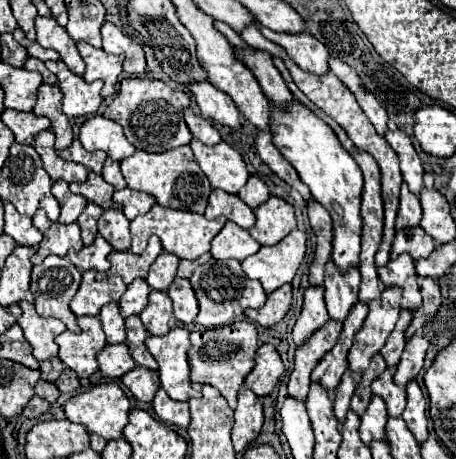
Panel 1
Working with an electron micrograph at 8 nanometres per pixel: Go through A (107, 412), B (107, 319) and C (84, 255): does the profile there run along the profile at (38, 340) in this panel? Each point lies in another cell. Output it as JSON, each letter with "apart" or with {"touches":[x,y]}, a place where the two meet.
{"A":"apart","B":"apart","C":"apart"}

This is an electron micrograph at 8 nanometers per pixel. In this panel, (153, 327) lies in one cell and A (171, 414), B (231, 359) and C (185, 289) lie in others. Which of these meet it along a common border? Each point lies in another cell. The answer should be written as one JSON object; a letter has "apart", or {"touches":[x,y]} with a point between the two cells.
{"A":"apart","B":"apart","C":{"touches":[172,305]}}

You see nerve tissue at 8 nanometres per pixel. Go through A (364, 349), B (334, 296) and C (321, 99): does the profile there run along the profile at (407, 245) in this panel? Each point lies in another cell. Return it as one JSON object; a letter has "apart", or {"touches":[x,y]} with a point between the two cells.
{"A":"apart","B":"apart","C":{"touches":[391,245]}}

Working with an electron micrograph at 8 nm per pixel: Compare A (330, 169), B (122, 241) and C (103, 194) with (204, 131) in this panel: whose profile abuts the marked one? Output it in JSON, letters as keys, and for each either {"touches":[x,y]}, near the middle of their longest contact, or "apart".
{"A":"apart","B":"apart","C":"apart"}

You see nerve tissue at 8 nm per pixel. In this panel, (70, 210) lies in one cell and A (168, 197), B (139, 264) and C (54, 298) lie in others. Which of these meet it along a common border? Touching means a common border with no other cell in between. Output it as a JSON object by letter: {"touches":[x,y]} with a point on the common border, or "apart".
{"A":"apart","B":"apart","C":"apart"}

